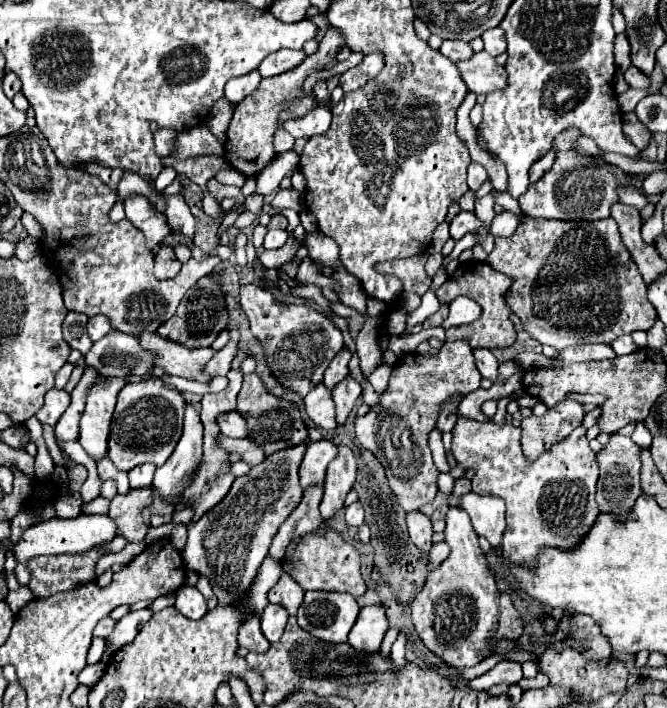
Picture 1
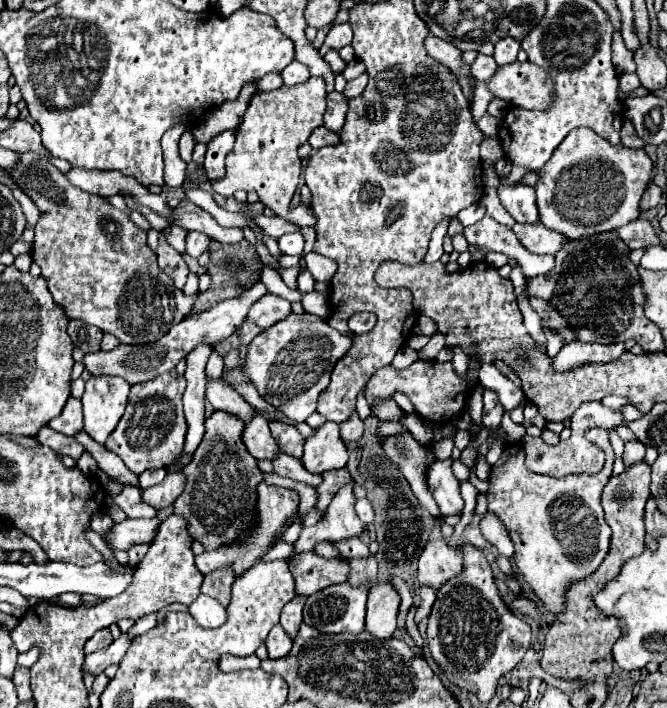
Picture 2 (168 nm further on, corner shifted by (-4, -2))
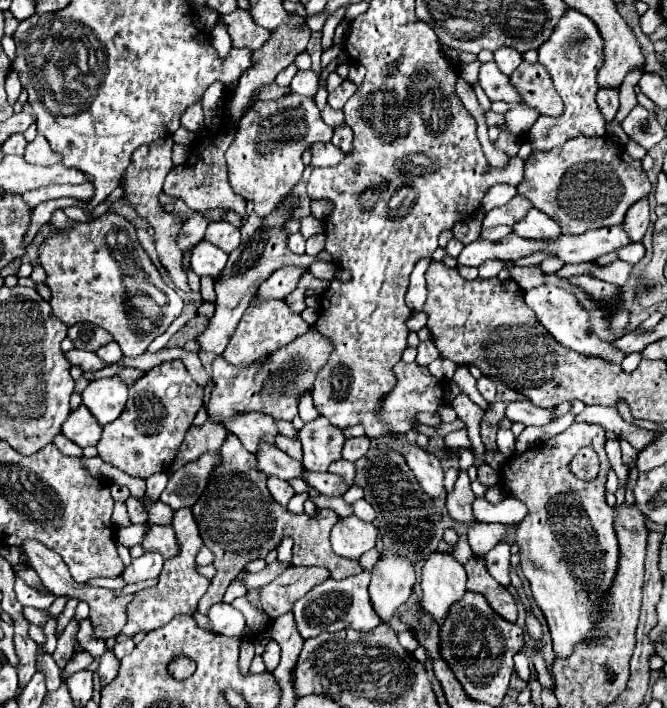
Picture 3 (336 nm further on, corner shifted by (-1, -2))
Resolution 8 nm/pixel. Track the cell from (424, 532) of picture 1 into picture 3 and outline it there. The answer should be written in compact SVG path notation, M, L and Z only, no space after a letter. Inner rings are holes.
M435 552L429 556L421 576L423 600L421 606L437 620L445 620L449 608L465 596L467 574L465 568L451 558L451 554Z

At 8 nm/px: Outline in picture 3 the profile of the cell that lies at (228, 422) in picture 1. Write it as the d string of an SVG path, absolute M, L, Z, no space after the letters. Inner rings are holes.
M261 444L259 454L257 454L259 470L265 472L267 476L277 476L281 480L293 480L293 478L303 478L303 464L281 452L275 444Z

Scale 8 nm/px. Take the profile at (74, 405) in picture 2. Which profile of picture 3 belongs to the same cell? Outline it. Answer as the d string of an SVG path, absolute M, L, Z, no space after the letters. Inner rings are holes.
M83 404L75 412L71 412L67 422L63 424L63 434L79 444L79 448L95 446L101 440L101 432L103 426L97 424L95 416Z

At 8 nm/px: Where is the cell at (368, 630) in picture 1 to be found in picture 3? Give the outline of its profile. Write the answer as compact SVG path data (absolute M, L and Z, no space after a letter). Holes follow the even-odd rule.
M385 550L381 552L371 574L373 576L369 584L369 594L373 608L383 622L389 622L397 608L405 604L413 592L413 586L417 582L415 566L397 552Z

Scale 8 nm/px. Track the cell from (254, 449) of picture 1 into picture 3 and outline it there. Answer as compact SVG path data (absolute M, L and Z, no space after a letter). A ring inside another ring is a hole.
M305 472L305 480L309 486L319 490L325 496L343 496L351 486L345 484L339 476L329 472Z

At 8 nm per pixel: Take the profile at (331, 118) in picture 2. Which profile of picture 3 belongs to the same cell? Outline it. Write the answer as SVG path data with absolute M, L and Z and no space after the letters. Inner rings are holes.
M341 126L341 128L335 128L335 134L333 134L333 140L331 140L339 150L343 150L345 154L353 152L353 132L349 126Z

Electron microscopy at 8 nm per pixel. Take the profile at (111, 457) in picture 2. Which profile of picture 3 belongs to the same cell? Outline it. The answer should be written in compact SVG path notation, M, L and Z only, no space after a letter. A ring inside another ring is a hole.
M147 498L143 500L143 504L147 506L149 522L151 522L151 524L171 526L171 522L173 522L173 510L171 510L167 504L163 504L163 502L149 502Z

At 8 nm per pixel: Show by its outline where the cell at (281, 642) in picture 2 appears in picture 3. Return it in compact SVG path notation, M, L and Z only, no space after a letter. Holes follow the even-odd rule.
M269 640L269 644L265 646L265 652L263 652L263 662L265 662L265 670L267 672L273 672L279 664L279 658L281 658L281 650L279 650L279 644L275 640Z

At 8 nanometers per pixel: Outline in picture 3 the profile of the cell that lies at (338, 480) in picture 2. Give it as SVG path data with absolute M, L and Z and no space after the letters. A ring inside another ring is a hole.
M337 460L329 466L329 472L335 472L337 476L341 476L347 484L353 484L353 478L355 478L355 464L353 462L347 462L347 460Z

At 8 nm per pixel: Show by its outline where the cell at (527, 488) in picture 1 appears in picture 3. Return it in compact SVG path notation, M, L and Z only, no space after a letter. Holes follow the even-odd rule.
M575 422L545 444L529 448L519 458L511 458L503 468L505 492L529 508L527 518L515 526L521 570L531 584L535 604L547 620L553 650L559 658L569 658L577 644L595 640L597 624L591 612L605 606L609 584L613 584L613 576L617 574L619 548L613 528L613 508L605 502L605 482L611 470L605 440L601 426ZM583 446L595 448L601 460L601 470L591 482L577 480L569 472L573 454Z

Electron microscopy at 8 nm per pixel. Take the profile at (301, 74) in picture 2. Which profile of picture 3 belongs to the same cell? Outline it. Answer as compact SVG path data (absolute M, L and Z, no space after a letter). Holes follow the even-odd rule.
M311 69L299 70L291 80L291 90L301 94L301 96L313 98L317 94L317 88L319 88L318 78L318 75Z

